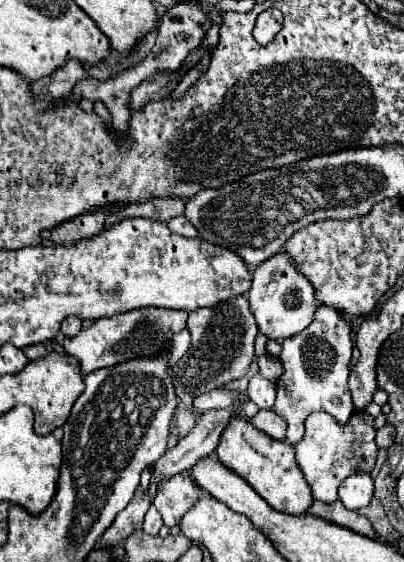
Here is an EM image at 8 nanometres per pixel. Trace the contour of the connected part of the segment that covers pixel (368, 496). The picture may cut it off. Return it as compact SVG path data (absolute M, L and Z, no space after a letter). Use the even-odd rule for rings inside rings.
M350 474L338 488L338 498L350 510L360 510L370 504L374 496L374 482L370 474Z

